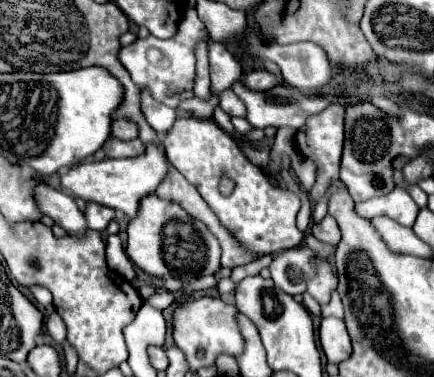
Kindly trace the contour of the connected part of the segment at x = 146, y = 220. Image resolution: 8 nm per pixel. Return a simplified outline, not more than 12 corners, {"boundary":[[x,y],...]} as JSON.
{"boundary":[[140,199],[130,261],[154,277],[214,275],[220,245],[178,203]]}

